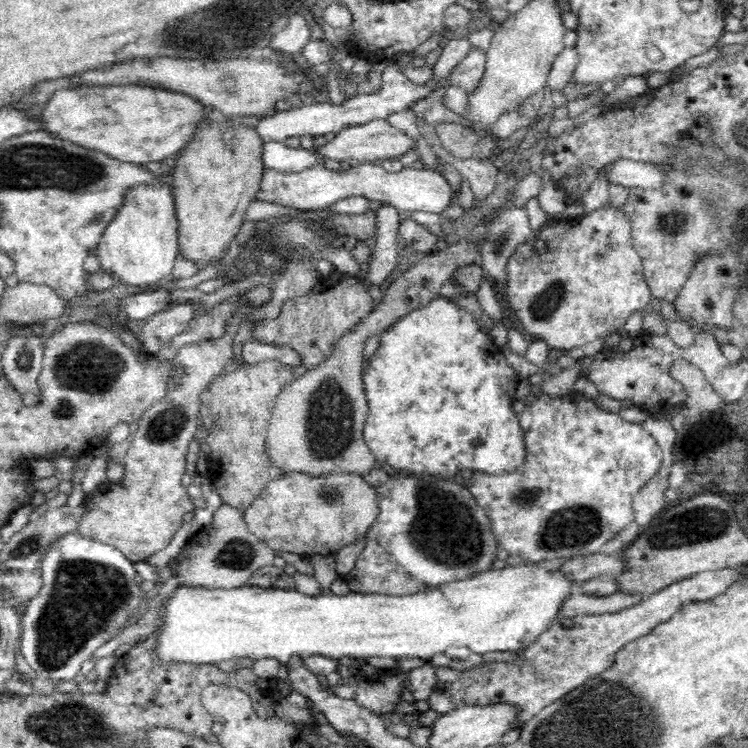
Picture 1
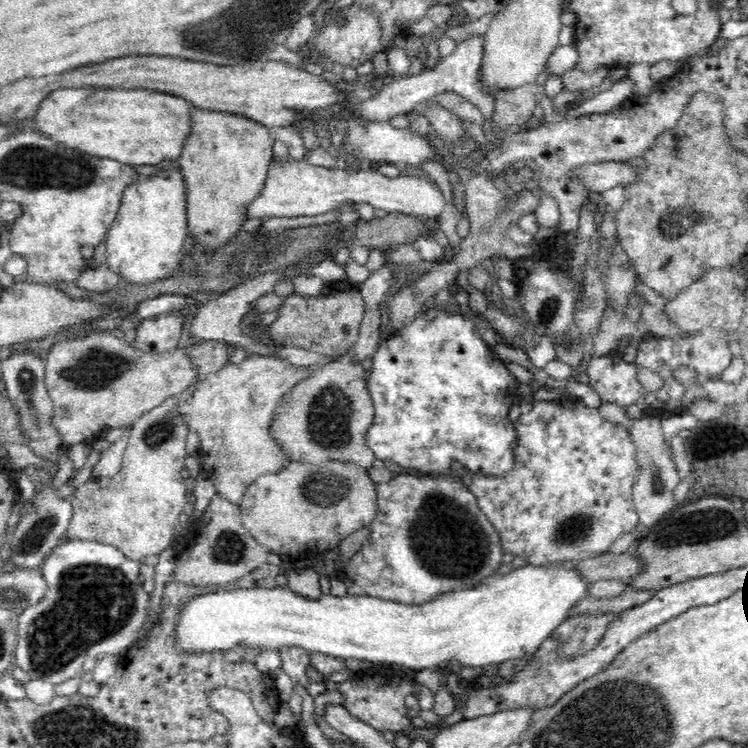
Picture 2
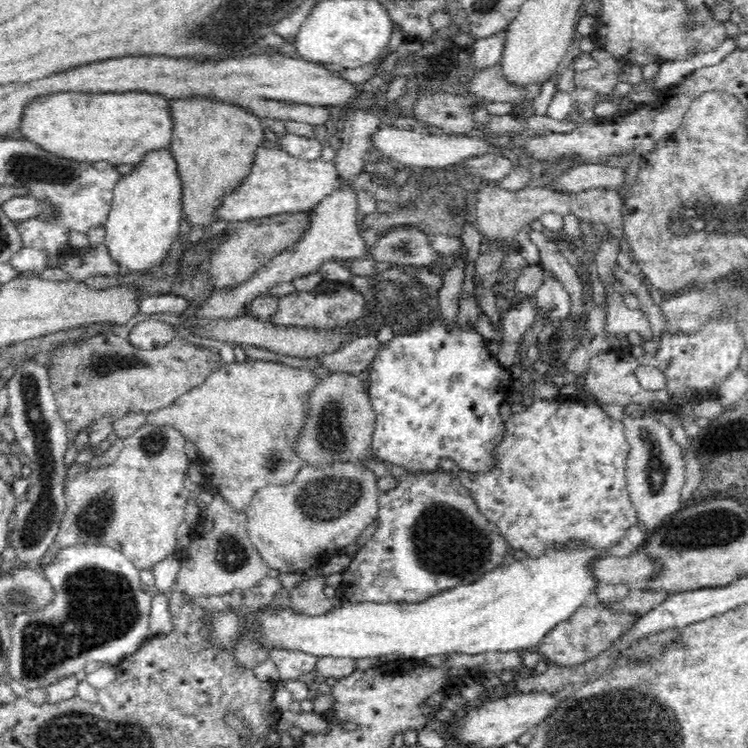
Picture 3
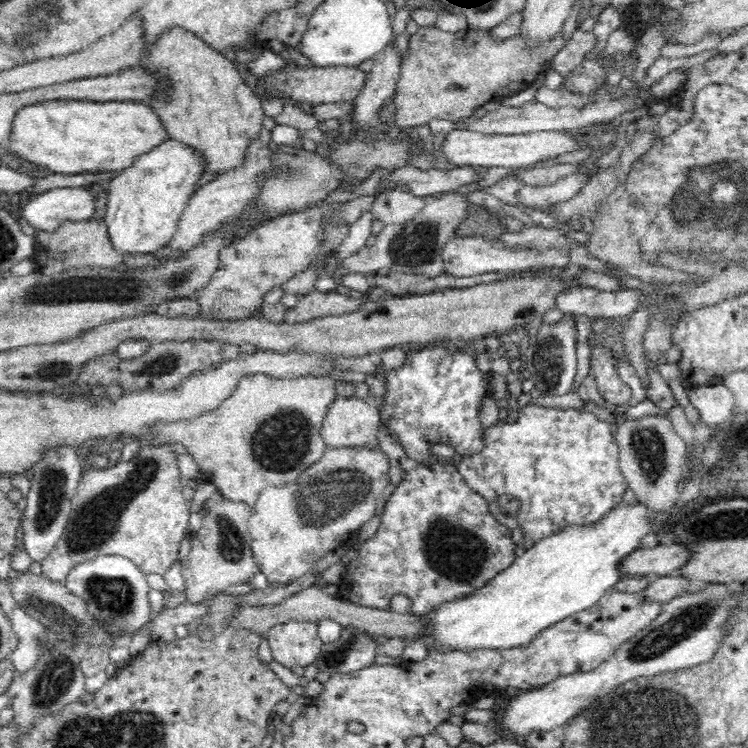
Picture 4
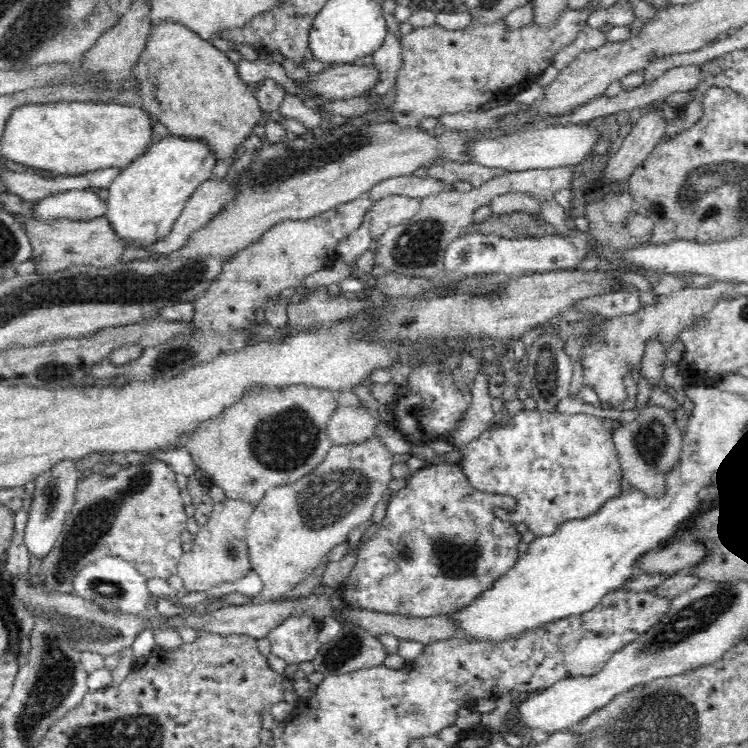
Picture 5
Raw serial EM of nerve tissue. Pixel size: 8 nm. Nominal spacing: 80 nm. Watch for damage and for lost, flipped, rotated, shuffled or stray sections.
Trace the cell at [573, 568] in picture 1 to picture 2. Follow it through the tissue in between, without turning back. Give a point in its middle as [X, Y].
[624, 566]

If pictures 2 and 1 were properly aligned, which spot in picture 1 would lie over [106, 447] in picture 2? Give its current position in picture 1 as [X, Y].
[108, 450]

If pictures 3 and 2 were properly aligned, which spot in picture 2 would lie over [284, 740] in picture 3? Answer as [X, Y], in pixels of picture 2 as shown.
[285, 731]

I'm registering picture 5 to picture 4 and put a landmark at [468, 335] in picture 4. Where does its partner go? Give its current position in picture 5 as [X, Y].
[468, 335]

